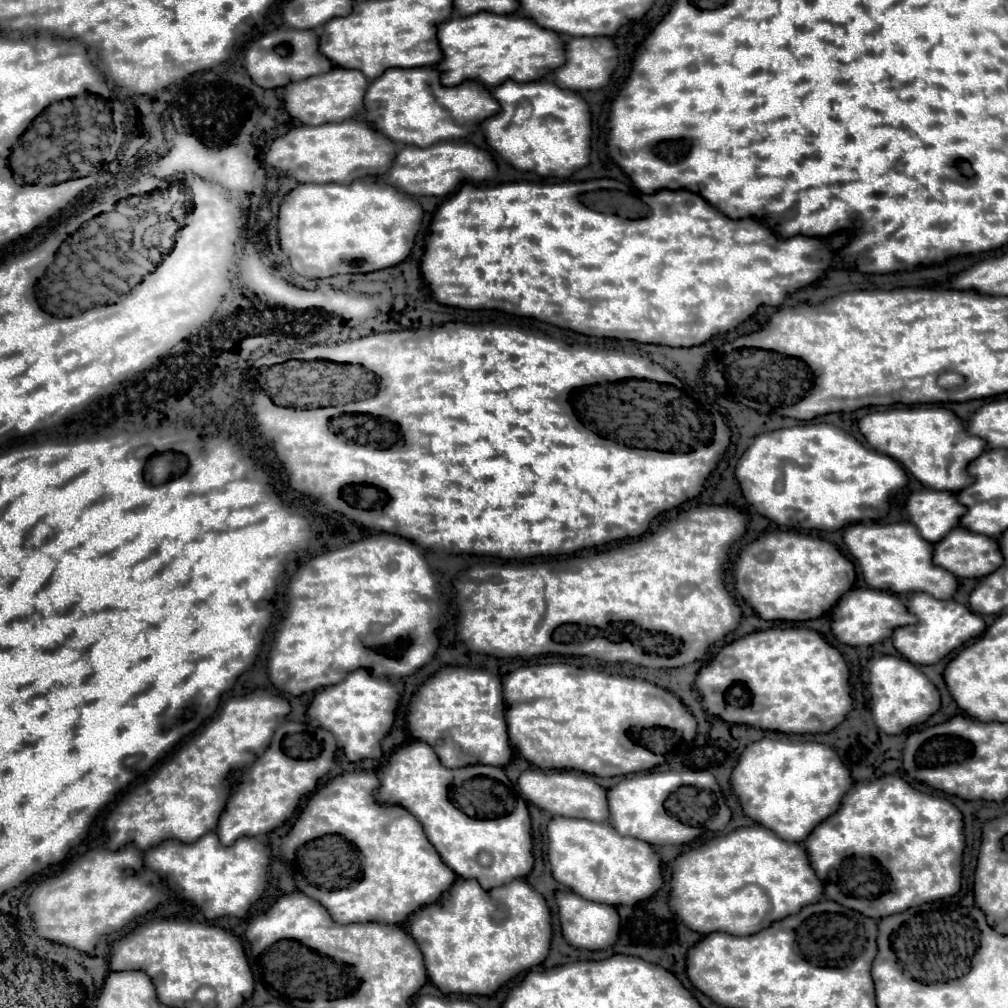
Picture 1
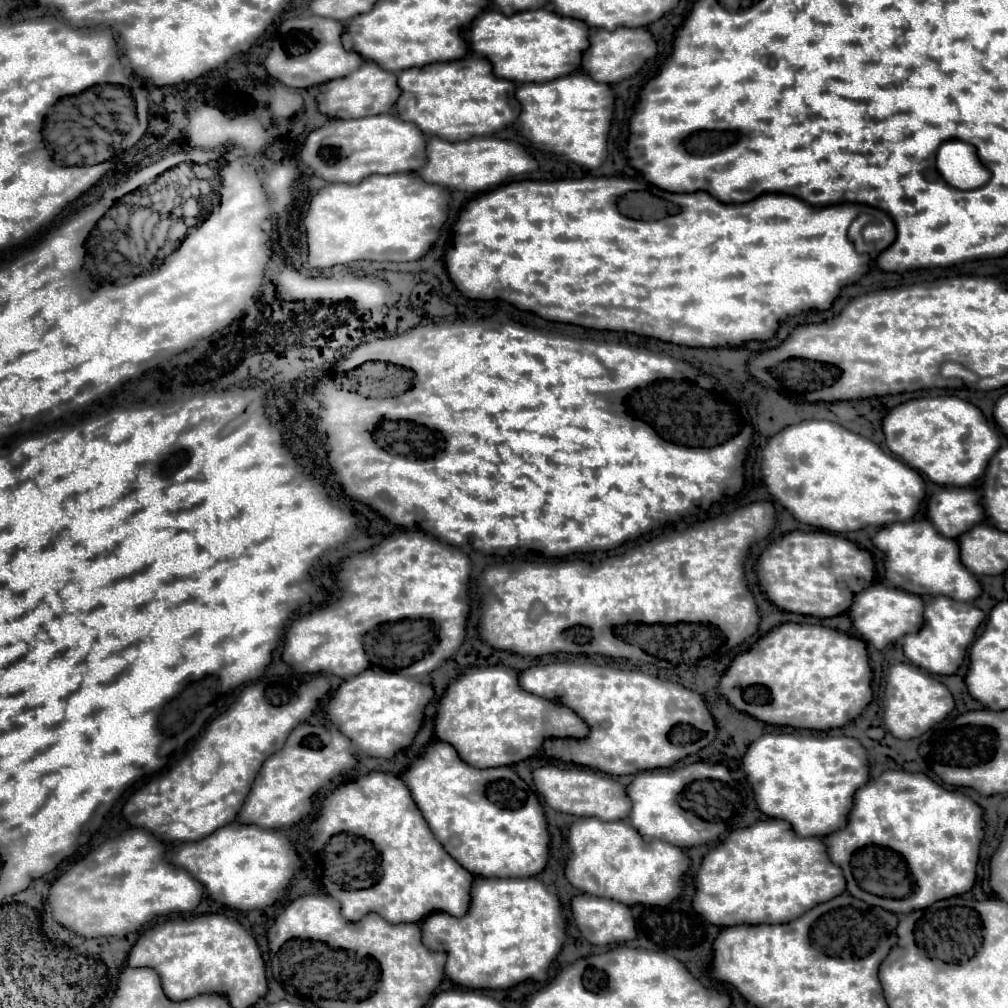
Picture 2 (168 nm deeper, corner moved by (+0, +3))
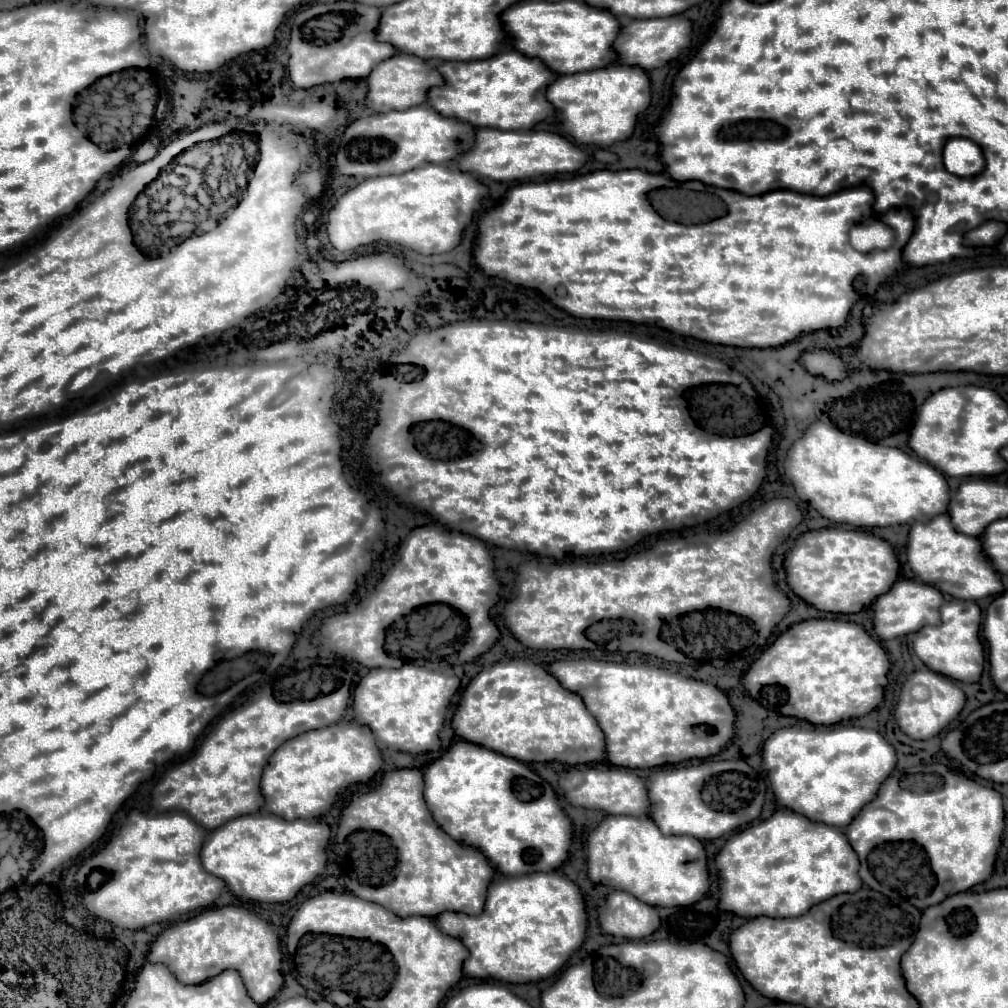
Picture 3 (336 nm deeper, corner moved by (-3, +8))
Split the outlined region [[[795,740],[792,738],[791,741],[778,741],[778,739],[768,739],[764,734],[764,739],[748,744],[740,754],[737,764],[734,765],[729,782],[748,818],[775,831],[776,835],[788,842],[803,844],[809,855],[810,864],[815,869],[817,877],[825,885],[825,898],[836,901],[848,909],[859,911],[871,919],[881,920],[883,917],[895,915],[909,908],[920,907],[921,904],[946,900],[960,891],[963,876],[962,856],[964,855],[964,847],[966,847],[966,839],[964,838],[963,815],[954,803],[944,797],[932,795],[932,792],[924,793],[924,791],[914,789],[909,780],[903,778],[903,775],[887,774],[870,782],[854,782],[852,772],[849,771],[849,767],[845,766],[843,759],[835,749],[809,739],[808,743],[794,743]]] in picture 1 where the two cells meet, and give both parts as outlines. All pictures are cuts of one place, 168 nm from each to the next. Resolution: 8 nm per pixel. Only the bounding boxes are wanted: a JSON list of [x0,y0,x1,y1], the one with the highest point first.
[[729,734,855,844],[803,774,966,920]]

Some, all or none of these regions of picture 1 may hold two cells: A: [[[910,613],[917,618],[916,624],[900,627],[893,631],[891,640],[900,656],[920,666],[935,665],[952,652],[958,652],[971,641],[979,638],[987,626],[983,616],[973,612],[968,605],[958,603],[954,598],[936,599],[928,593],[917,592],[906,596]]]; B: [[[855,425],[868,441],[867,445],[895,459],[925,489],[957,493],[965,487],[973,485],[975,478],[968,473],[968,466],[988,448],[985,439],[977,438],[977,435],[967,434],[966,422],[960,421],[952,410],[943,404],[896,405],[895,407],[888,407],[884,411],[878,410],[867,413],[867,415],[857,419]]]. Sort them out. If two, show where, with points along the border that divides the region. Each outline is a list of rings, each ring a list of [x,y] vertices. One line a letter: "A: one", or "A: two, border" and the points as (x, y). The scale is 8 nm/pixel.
A: one
B: one

